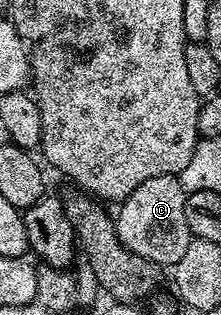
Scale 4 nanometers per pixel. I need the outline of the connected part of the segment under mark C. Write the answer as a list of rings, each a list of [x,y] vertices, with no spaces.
[[[173,174],[153,176],[153,180],[145,180],[141,188],[137,188],[128,198],[124,198],[118,207],[119,214],[114,215],[117,236],[129,252],[154,262],[160,268],[174,267],[181,256],[185,256],[185,248],[191,243],[191,229],[185,221],[185,200],[188,191],[183,189],[178,177]]]

